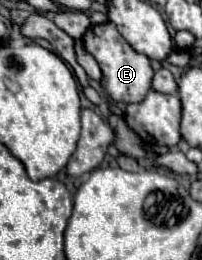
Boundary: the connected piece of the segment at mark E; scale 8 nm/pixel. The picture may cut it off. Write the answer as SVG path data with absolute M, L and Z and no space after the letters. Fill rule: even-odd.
M111 21L101 23L101 25L91 25L83 35L83 47L85 47L85 51L89 51L97 59L97 63L103 71L103 77L105 77L101 85L105 87L107 95L113 101L141 103L145 99L145 95L151 89L151 79L153 79L151 61L145 55L135 53L129 47L129 43L119 35L117 27Z

